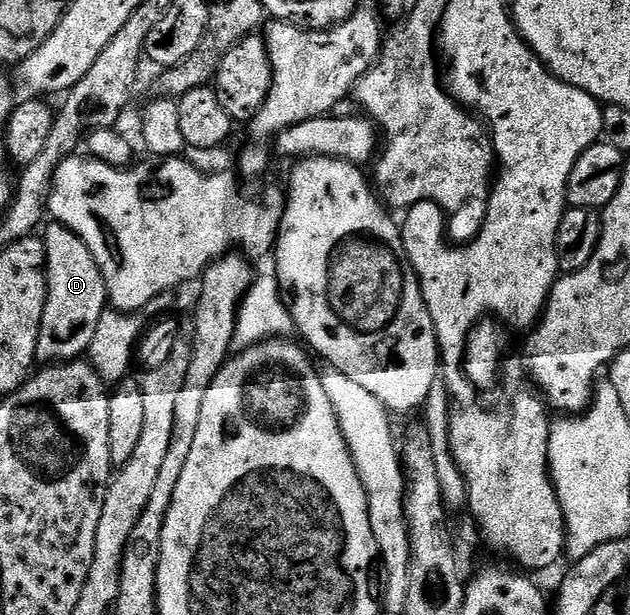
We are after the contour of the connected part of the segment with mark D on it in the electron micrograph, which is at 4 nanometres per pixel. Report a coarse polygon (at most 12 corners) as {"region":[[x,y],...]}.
{"region":[[45,227],[42,364],[89,351],[108,309],[88,244]]}

